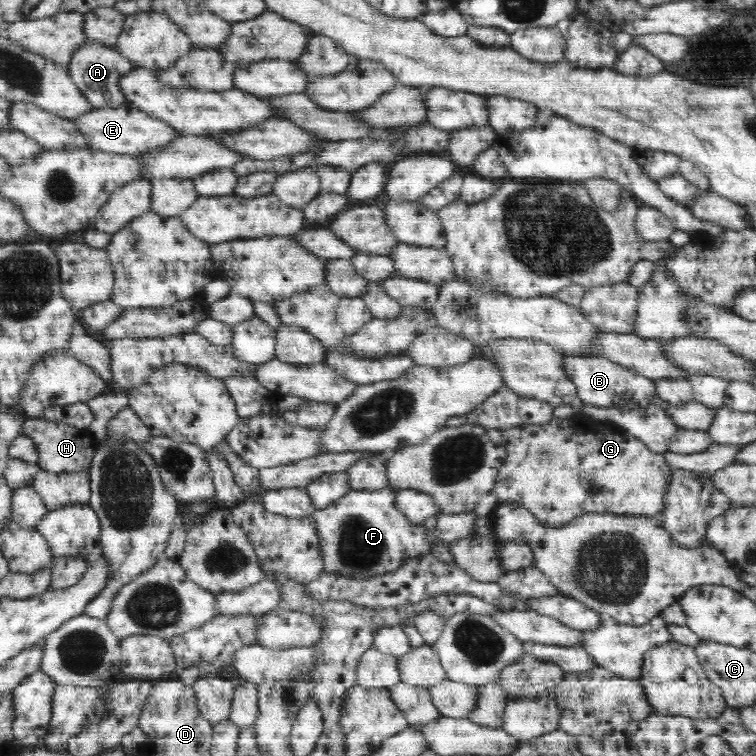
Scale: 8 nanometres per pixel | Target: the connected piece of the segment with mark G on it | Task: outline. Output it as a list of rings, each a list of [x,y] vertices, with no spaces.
[[[576,417],[551,419],[540,425],[523,425],[502,431],[507,452],[498,471],[491,492],[502,503],[515,502],[530,510],[544,525],[568,525],[586,513],[612,513],[632,517],[648,517],[662,513],[666,508],[666,492],[670,488],[672,468],[663,453],[652,452],[644,442],[631,437],[626,431],[612,428],[603,422]]]

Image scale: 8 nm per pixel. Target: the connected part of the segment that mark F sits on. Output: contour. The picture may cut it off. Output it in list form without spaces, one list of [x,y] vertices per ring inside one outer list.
[[[388,486],[376,490],[348,491],[338,501],[311,515],[322,549],[324,571],[338,573],[342,577],[367,580],[395,572],[409,559],[424,557],[431,553],[431,541],[436,539],[444,545],[467,538],[476,528],[473,512],[460,514],[440,513],[434,520],[436,528],[429,531],[427,523],[410,522],[395,505],[395,489]]]

